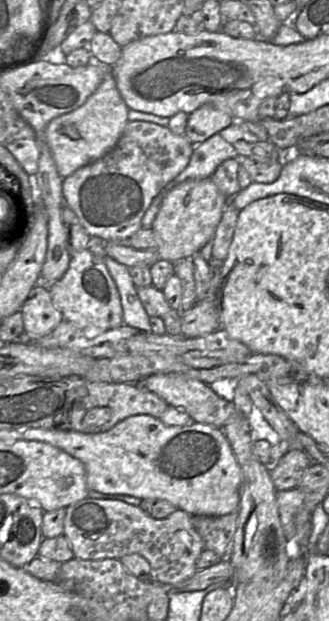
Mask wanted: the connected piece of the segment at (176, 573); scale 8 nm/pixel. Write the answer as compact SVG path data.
M85 498L66 508L63 535L69 541L74 557L82 560L120 559L125 555L139 554L151 566L154 580L175 586L191 578L198 570L196 561L203 550L204 543L192 525L191 515L177 509L164 519L149 516L139 506L119 500Z

